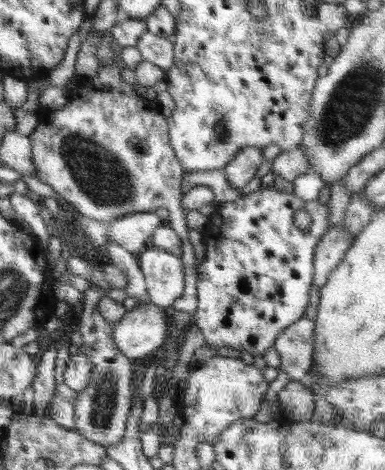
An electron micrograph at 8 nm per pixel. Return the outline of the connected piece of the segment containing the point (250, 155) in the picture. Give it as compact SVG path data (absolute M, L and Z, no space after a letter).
M248 146L235 155L221 170L231 187L243 188L256 175L258 166L264 161L263 146Z

